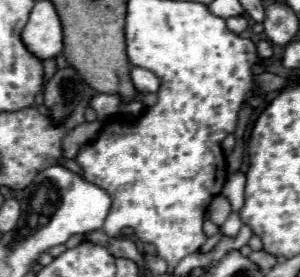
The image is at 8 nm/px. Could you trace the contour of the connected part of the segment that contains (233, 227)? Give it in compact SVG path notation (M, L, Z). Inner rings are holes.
M230 213L230 217L228 217L228 219L224 221L224 225L220 227L220 231L222 231L222 235L226 235L226 237L236 237L238 231L240 231L240 227L242 227L242 221L240 221L238 213Z

